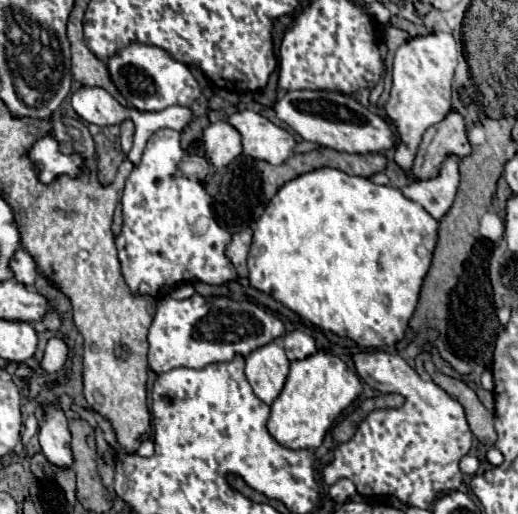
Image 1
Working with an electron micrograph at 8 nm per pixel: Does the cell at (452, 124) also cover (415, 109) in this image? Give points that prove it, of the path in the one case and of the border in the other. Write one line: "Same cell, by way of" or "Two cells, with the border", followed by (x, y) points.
Two cells, with the border (407, 173), (411, 170), (425, 131), (434, 124), (440, 123), (452, 111)

